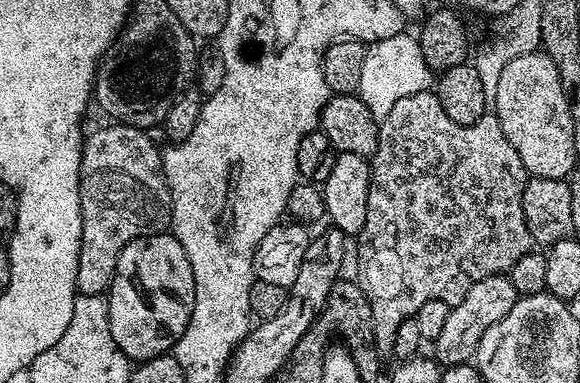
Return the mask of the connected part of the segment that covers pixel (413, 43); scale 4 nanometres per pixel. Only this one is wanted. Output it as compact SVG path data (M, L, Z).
M402 32L378 40L370 43L366 49L357 95L378 121L383 120L384 116L393 110L393 105L398 99L432 89L435 78L431 68L421 54L418 39L408 34Z

